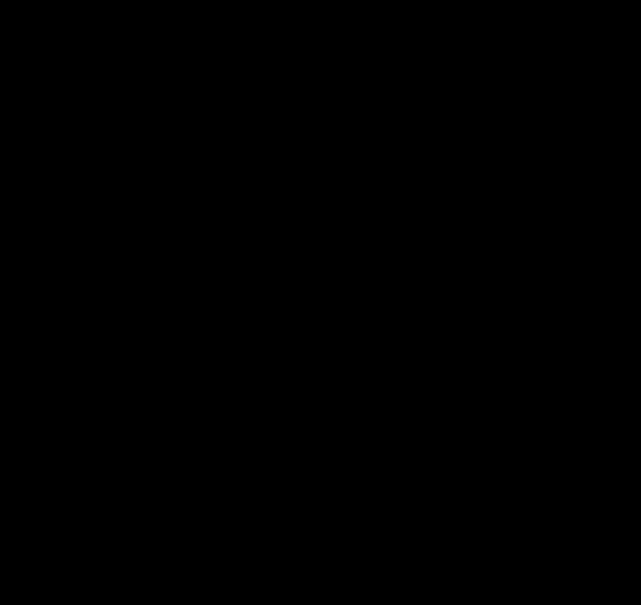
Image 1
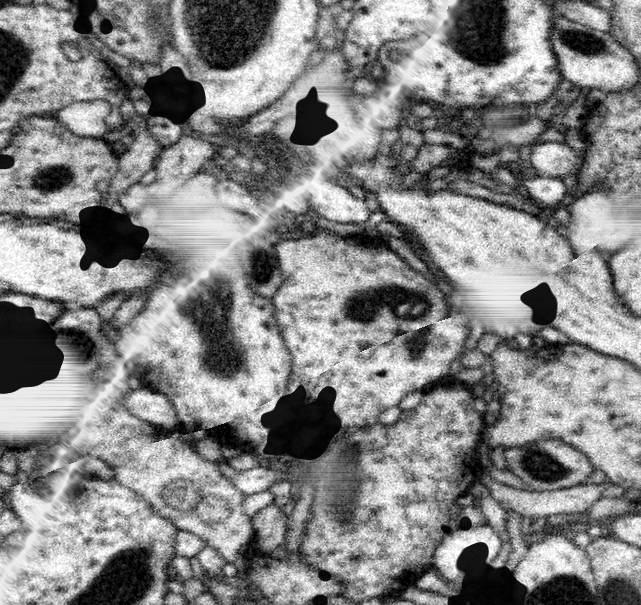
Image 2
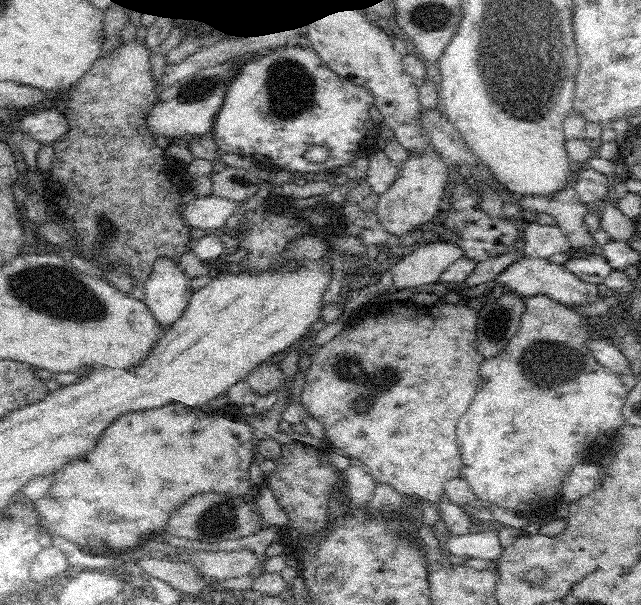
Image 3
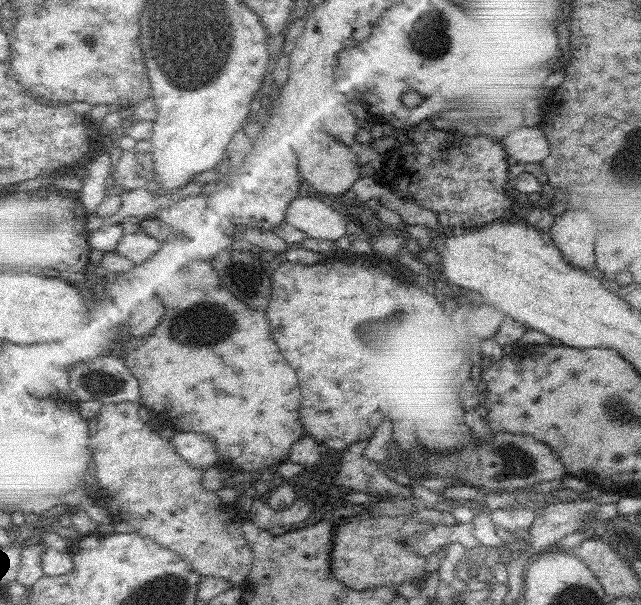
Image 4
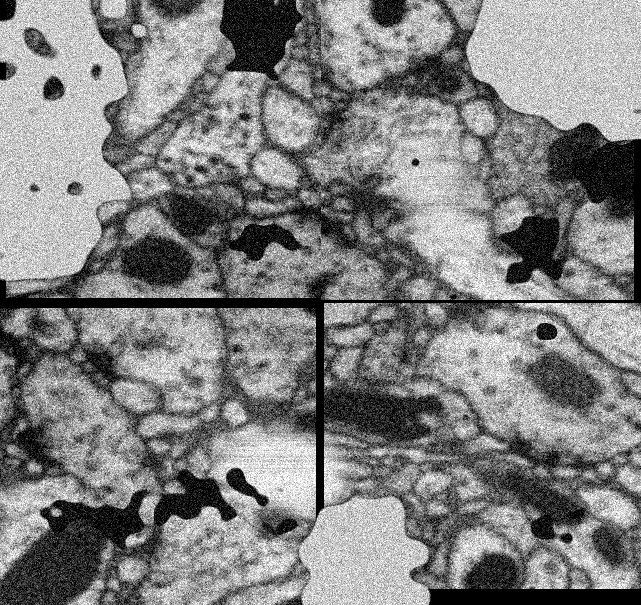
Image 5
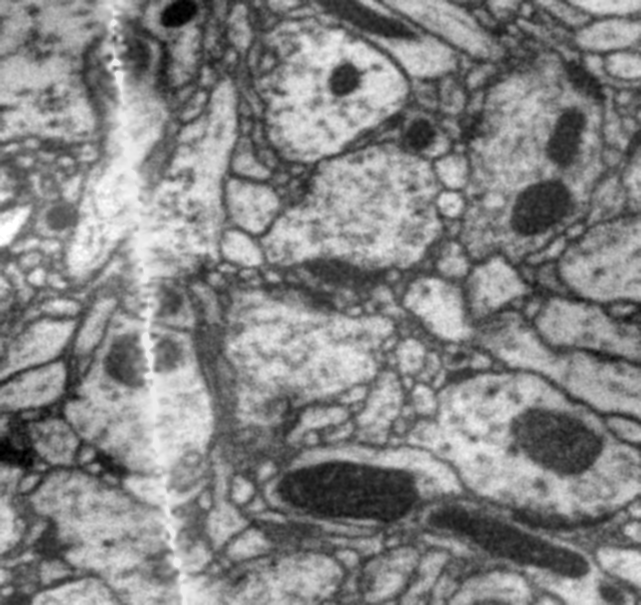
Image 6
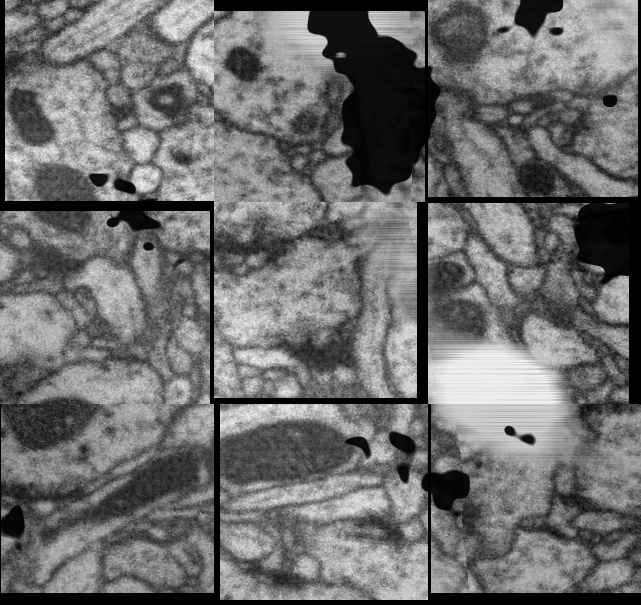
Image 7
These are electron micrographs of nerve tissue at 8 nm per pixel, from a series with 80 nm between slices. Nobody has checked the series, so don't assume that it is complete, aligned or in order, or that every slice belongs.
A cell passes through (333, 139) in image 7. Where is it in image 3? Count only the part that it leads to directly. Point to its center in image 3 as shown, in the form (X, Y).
(380, 174)

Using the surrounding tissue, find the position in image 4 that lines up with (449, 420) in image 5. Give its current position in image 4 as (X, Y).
(518, 464)

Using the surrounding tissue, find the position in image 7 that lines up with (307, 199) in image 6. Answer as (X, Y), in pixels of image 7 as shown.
(283, 173)

